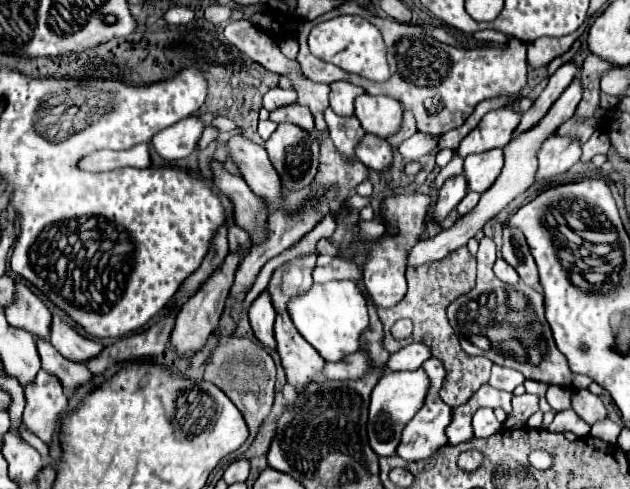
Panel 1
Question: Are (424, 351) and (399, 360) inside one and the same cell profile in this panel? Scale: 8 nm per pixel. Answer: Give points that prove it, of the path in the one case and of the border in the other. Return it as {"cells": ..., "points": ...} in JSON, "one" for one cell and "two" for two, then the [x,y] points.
{"cells":"one","points":[[418,358]]}

